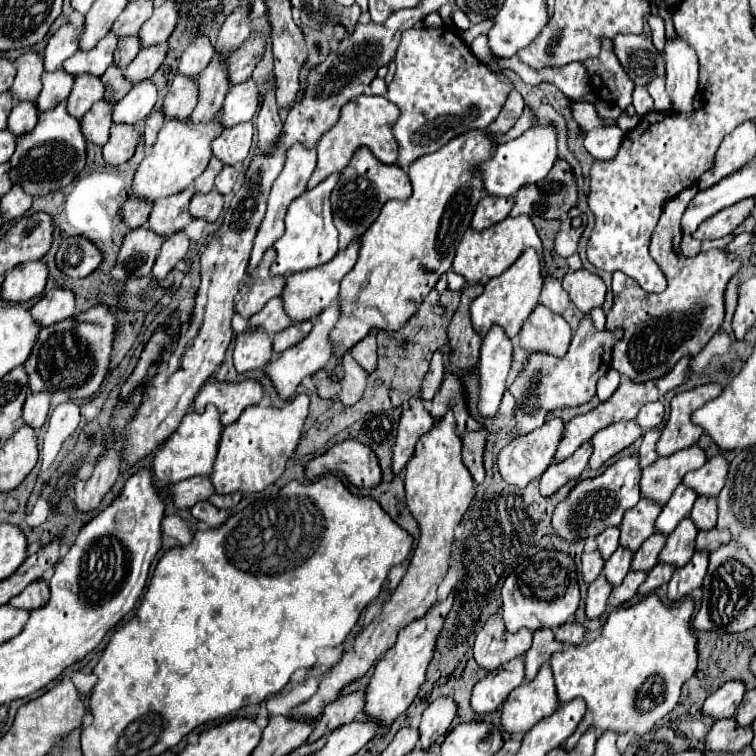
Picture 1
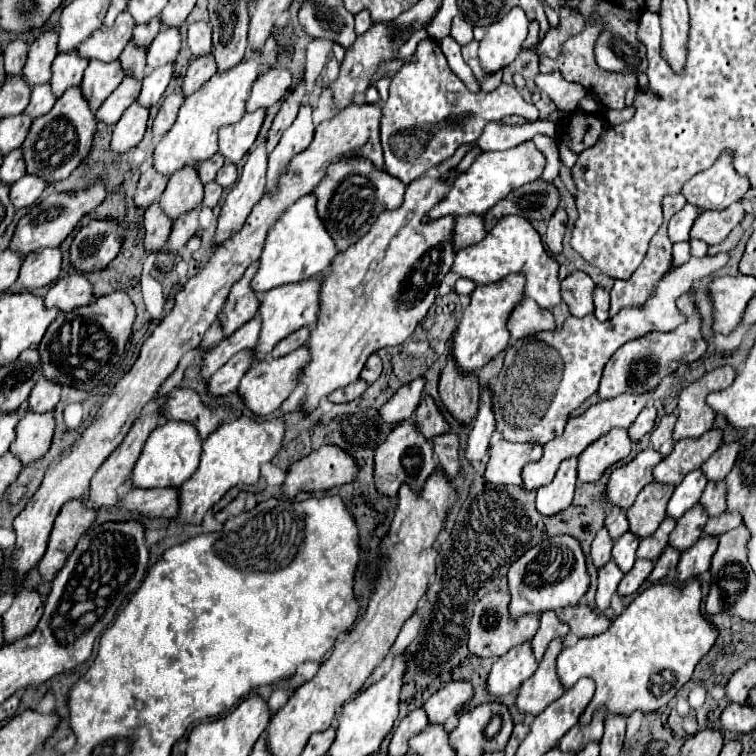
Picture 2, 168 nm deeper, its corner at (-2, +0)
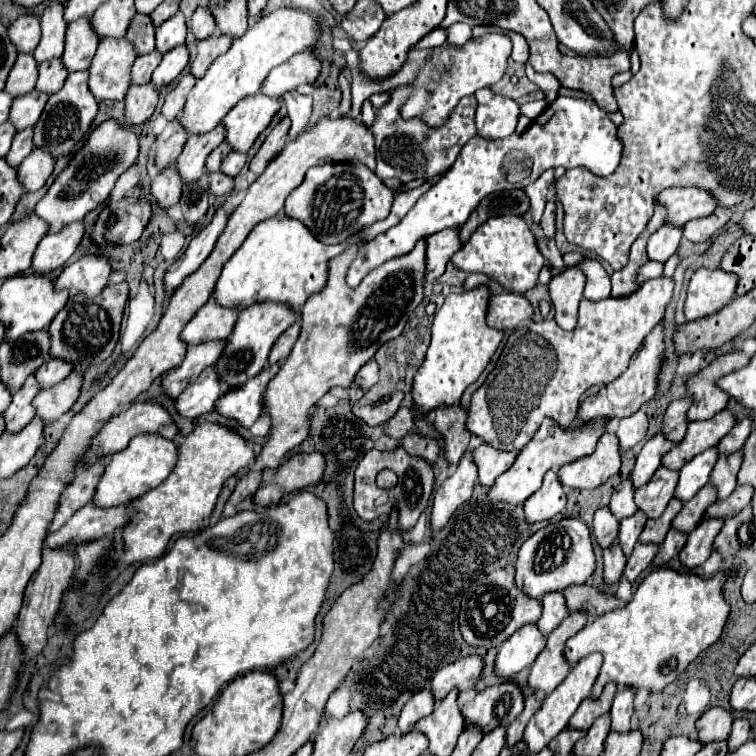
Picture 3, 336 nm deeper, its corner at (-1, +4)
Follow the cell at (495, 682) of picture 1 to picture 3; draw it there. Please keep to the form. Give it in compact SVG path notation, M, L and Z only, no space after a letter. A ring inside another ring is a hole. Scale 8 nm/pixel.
M526 624L514 632L500 648L496 658L496 674L504 680L514 678L520 670L530 668L536 656L542 652L546 636L536 624Z

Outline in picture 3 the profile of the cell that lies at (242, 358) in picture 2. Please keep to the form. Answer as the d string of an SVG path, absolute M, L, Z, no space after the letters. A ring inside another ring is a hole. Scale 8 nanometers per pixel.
M210 366L184 388L184 392L174 400L174 406L182 418L194 420L210 412L220 394L222 392L220 392L218 376L214 376L214 368Z

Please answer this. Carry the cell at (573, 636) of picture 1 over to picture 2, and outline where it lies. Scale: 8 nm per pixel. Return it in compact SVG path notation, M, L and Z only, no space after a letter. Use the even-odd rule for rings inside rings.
M579 604L575 608L567 608L567 612L559 612L559 620L571 628L571 632L577 638L591 638L609 628L609 620L605 616L597 616L591 608L585 604Z

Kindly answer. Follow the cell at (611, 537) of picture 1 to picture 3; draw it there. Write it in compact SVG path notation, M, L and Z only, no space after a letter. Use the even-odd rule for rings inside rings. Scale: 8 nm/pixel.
M630 478L622 480L622 484L616 488L616 492L610 500L610 510L618 520L632 516L638 510L638 506L634 504L634 486L632 486Z

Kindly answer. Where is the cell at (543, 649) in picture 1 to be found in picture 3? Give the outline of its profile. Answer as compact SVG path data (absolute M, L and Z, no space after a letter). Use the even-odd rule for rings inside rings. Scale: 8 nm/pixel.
M548 592L542 598L542 616L538 620L538 628L542 630L542 634L550 634L566 616L568 616L568 608L566 608L566 600L562 592Z

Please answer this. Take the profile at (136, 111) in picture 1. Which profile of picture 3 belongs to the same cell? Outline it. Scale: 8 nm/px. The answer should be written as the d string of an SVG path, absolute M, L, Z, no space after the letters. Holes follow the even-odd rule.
M186 44L178 46L178 48L170 50L170 52L166 52L164 58L162 58L162 62L160 62L160 66L152 74L152 84L156 88L162 88L162 86L174 82L178 78L178 74L186 68L188 60L190 60L190 52L188 52Z

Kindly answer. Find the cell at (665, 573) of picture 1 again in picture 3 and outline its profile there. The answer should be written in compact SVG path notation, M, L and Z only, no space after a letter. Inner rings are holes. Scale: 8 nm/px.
M670 528L666 540L660 544L658 554L654 556L654 564L656 566L664 566L672 556L676 556L682 550L682 546L686 544L686 538L688 538L686 532L680 532L676 528Z

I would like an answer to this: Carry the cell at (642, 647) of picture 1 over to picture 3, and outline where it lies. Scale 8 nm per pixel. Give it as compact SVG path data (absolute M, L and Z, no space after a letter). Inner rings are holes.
M672 568L650 572L624 608L596 616L566 642L566 660L576 664L592 652L600 650L604 654L592 698L598 698L604 684L614 680L618 686L632 684L660 692L676 680L700 652L720 638L730 614L730 606L722 596L722 588L730 576L738 576L738 570L718 572L714 578L700 578L694 572L676 572Z

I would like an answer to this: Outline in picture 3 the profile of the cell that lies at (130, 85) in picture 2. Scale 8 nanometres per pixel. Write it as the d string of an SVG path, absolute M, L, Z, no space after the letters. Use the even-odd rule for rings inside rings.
M152 50L148 54L138 56L132 66L132 82L136 82L136 84L150 82L150 76L160 62L162 62L162 54L158 50Z

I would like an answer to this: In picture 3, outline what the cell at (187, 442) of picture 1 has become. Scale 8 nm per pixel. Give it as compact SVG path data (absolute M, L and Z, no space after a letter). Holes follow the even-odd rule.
M136 436L134 440L130 440L126 450L118 452L118 456L112 456L108 460L104 474L96 486L92 504L98 508L114 508L146 494L154 486L162 484L162 480L166 480L176 456L178 456L176 442L166 440L162 436Z

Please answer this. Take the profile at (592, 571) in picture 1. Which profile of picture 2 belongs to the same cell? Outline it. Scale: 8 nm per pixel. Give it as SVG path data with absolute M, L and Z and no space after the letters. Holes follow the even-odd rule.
M601 528L591 544L591 560L595 568L603 568L611 560L611 548L613 548L613 542L609 540L607 530Z

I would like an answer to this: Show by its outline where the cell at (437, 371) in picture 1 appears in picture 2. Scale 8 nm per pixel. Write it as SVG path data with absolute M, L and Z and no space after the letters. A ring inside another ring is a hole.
M417 378L411 384L399 388L399 392L385 406L379 408L383 420L389 420L391 424L411 420L423 398L423 390L425 390L425 378Z

